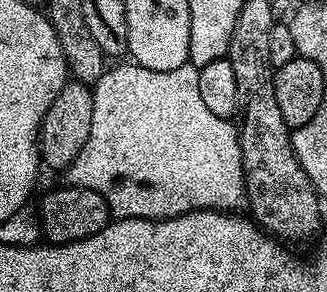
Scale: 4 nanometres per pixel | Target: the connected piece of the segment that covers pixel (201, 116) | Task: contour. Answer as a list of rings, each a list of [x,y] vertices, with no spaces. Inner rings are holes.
[[[134,62],[126,63],[108,67],[93,86],[93,126],[89,126],[89,142],[81,146],[81,154],[65,169],[66,183],[103,193],[117,206],[118,215],[124,220],[168,220],[202,208],[242,209],[247,183],[243,181],[239,130],[231,120],[217,118],[217,114],[205,107],[197,86],[199,69],[190,62],[177,70],[149,70]]]

